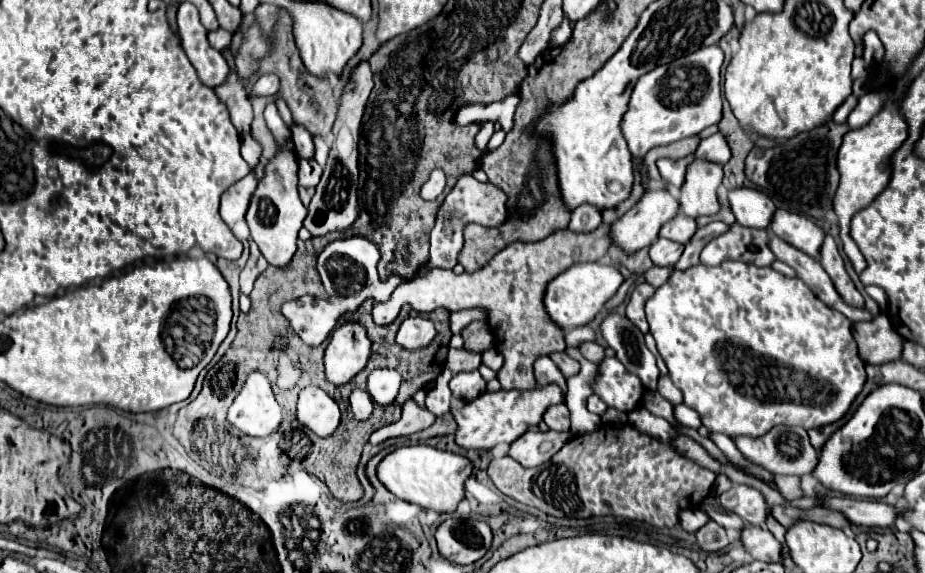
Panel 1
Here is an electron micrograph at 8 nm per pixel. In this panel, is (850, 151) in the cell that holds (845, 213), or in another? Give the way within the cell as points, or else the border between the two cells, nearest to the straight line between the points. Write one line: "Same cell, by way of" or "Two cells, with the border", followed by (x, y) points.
Same cell, by way of (850, 202), (859, 165)

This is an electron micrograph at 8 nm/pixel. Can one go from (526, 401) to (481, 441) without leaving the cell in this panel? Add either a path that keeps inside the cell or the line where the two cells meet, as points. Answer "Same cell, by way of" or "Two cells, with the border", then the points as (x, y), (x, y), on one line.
Same cell, by way of (499, 422), (484, 444)

